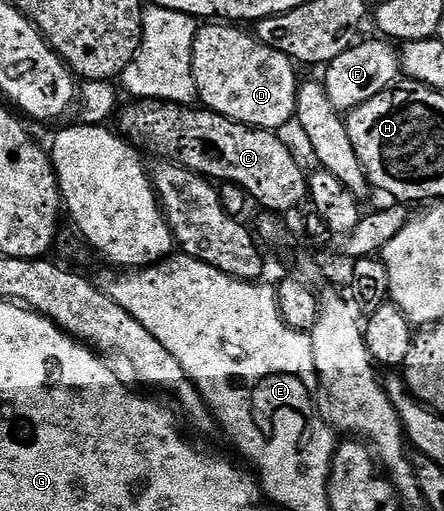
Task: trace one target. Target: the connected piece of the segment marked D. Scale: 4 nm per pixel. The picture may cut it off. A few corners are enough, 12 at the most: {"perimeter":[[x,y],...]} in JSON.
{"perimeter":[[233,23],[193,40],[200,104],[281,131],[298,70]]}

